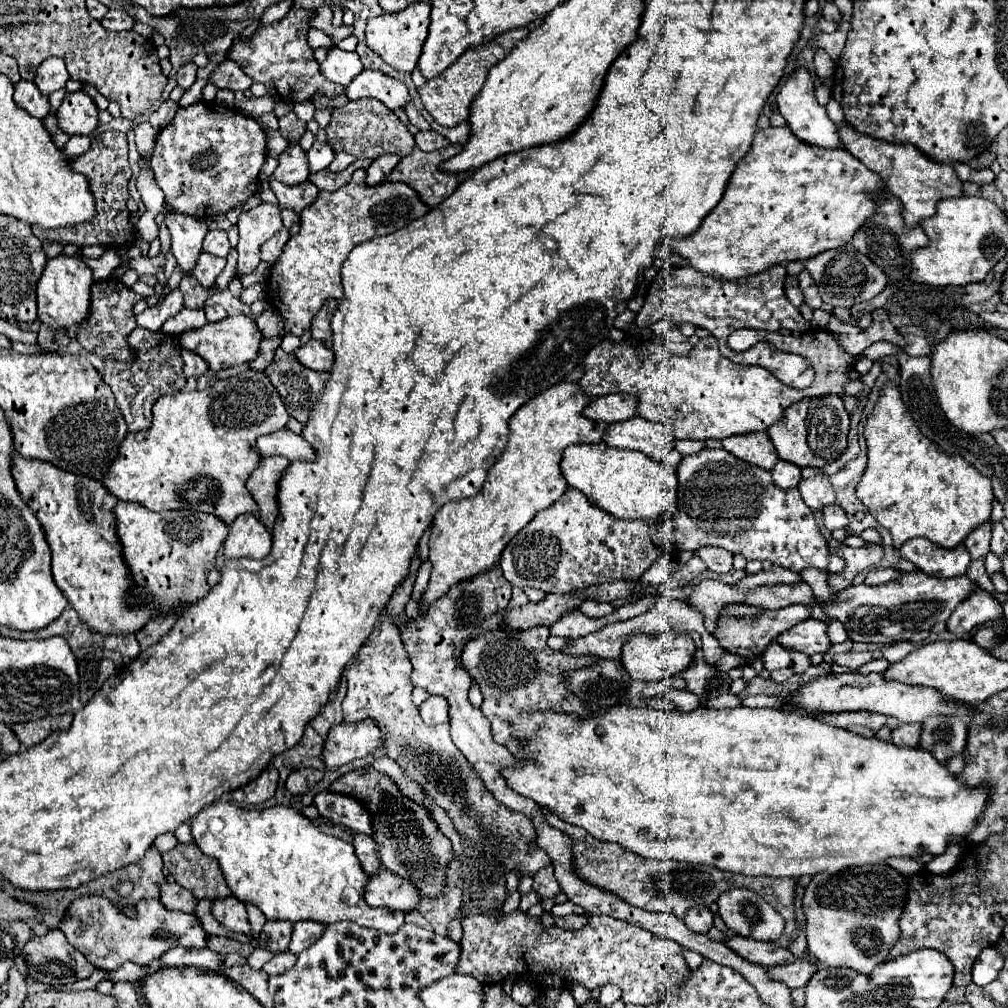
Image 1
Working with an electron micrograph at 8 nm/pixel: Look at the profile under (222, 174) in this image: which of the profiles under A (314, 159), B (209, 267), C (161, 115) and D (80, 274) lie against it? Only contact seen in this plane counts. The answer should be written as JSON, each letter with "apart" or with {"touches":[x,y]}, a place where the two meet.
{"A":"apart","B":"apart","C":{"touches":[169,122]},"D":"apart"}

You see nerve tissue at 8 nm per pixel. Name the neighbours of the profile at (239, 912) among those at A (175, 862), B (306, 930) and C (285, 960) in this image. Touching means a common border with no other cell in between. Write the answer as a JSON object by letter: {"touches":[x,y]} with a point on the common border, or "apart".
{"A":{"touches":[222,897]},"B":"apart","C":"apart"}

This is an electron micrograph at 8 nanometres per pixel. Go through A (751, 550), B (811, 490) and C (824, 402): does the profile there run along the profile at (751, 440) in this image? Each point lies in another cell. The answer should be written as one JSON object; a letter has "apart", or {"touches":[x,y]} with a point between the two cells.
{"A":{"touches":[744,459]},"B":"apart","C":{"touches":[773,445]}}

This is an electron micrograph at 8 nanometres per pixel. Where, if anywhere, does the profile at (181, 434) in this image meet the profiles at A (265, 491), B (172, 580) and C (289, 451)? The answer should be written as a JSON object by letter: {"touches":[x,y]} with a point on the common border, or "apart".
{"A":{"touches":[249,490]},"B":{"touches":[175,509]},"C":{"touches":[262,435]}}

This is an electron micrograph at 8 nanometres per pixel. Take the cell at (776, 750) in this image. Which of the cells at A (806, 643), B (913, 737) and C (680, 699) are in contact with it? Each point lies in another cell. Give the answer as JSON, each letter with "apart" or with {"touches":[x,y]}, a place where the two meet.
{"A":"apart","B":{"touches":[904,745]},"C":{"touches":[688,711]}}

